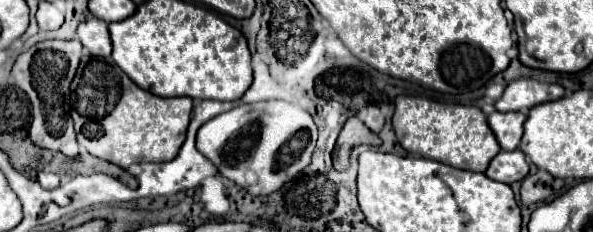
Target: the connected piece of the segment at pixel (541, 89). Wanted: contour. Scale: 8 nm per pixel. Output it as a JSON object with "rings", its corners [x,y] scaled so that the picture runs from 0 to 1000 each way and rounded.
{"rings":[[[877,332],[853,366],[850,409],[836,444],[836,470],[840,478],[897,470],[901,453],[921,444],[927,427],[941,427],[948,409],[951,409],[951,392],[944,384],[944,366],[927,366],[927,358],[914,358],[904,341]]]}

